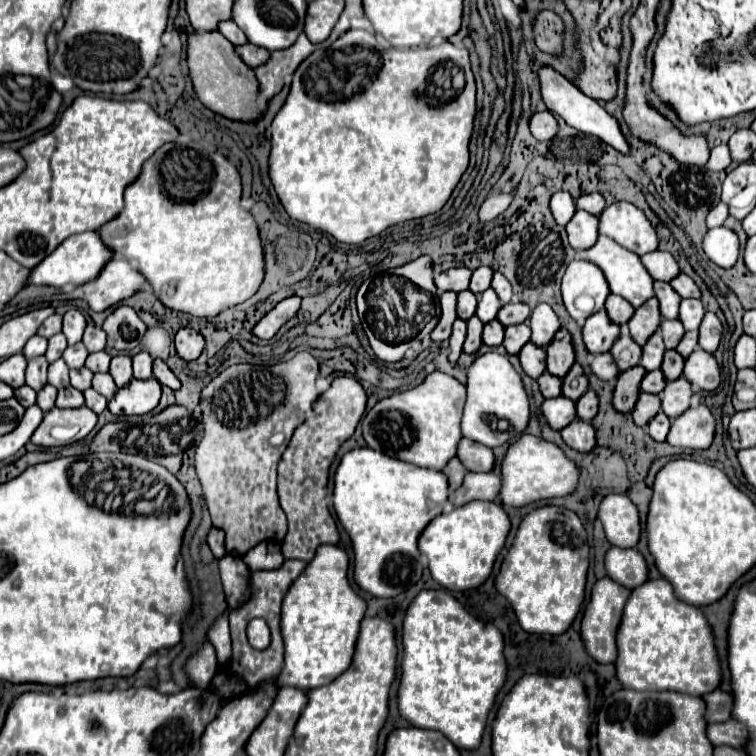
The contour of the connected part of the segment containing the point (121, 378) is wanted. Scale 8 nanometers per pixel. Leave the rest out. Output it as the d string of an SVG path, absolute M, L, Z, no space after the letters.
M128 354L114 356L112 364L110 364L110 374L118 388L126 386L132 380L132 358Z

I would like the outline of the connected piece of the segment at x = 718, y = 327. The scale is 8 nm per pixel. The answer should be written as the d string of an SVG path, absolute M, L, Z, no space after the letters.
M706 312L704 320L700 324L700 338L698 338L700 348L712 354L720 344L720 336L722 336L722 324L720 324L718 316L712 312Z

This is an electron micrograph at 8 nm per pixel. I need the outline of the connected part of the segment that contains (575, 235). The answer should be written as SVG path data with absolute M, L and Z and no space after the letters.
M576 210L572 220L566 224L566 234L574 250L590 248L598 238L598 218L584 210Z

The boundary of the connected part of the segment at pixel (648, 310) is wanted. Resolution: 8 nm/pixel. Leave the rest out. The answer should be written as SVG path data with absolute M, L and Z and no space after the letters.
M650 298L650 300L646 300L646 304L636 308L634 316L628 322L630 336L634 338L634 342L644 346L646 340L656 332L660 320L662 318L660 318L660 310L658 310L658 300L656 298Z

